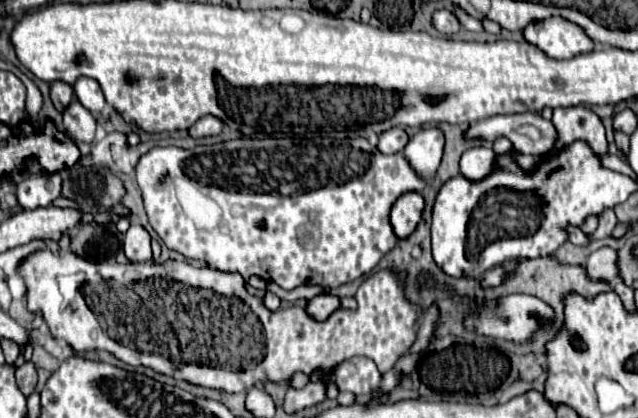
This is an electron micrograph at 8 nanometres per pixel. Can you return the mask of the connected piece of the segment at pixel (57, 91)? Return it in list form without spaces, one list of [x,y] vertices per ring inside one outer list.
[[[62,81],[50,83],[50,99],[58,111],[64,111],[64,105],[68,105],[68,101],[72,101],[72,95],[74,95],[74,91],[68,83],[62,83]]]

